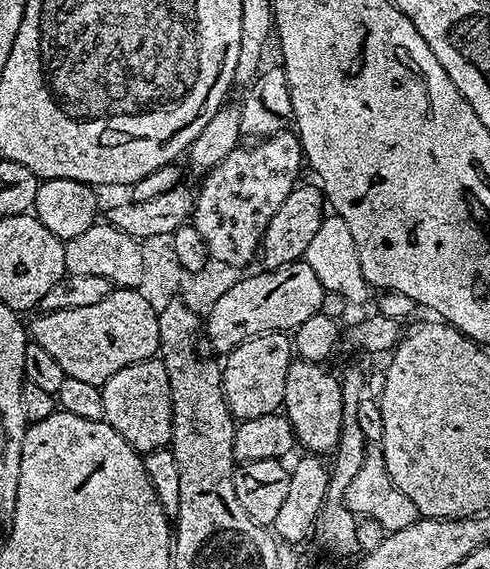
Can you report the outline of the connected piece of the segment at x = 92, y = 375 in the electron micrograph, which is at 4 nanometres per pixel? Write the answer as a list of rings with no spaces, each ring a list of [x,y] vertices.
[[[111,288],[110,294],[93,307],[72,307],[72,311],[39,312],[34,322],[29,322],[28,333],[33,344],[44,347],[56,363],[72,379],[81,379],[83,383],[92,383],[101,387],[116,371],[124,371],[124,367],[132,367],[132,363],[151,360],[159,352],[160,323],[159,310],[138,294],[137,289]]]

